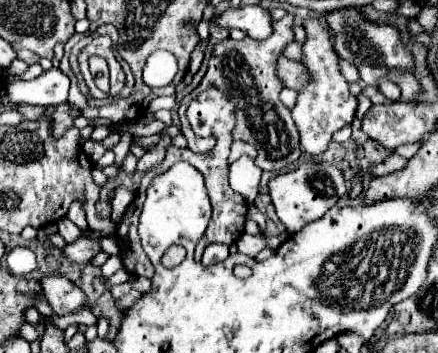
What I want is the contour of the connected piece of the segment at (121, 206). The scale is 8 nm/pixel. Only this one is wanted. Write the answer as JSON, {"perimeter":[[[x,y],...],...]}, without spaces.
{"perimeter":[[[118,187],[118,189],[116,189],[116,197],[114,197],[114,201],[112,201],[112,213],[110,213],[110,219],[112,219],[114,223],[120,223],[120,221],[122,221],[122,217],[124,217],[124,213],[126,213],[128,205],[132,203],[132,199],[134,199],[134,193],[128,191],[126,187]]]}

